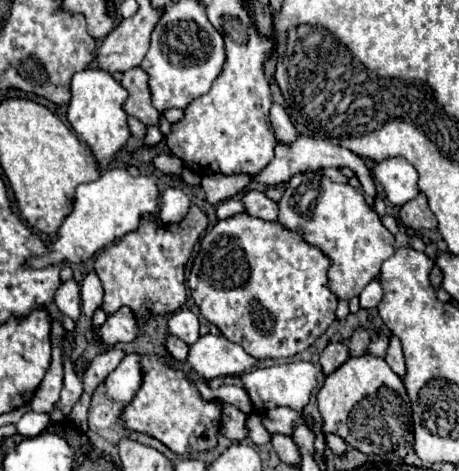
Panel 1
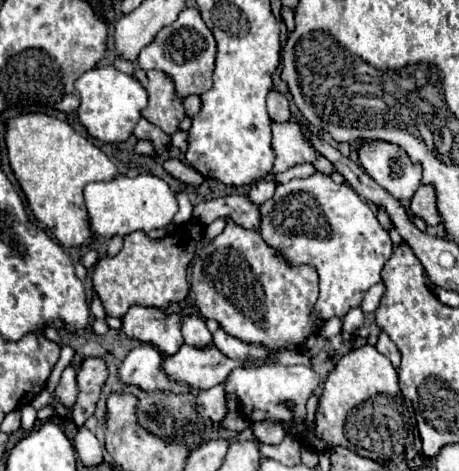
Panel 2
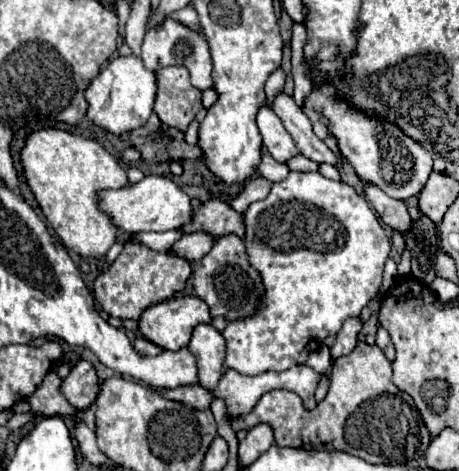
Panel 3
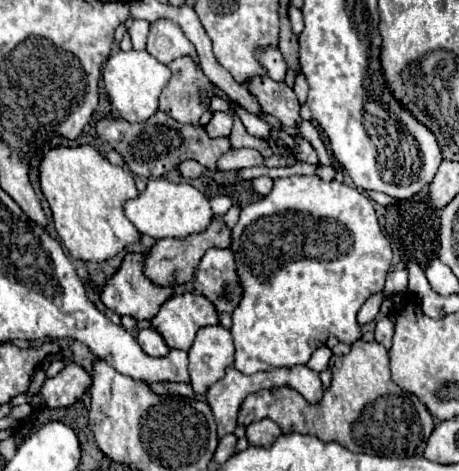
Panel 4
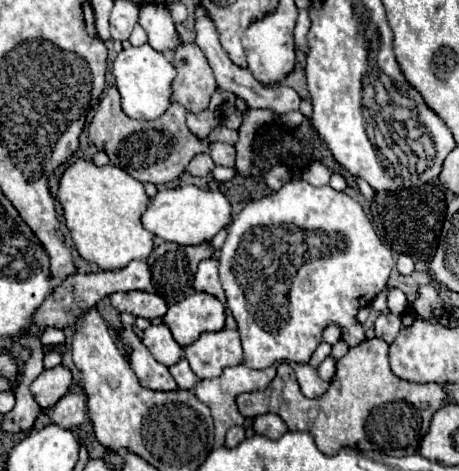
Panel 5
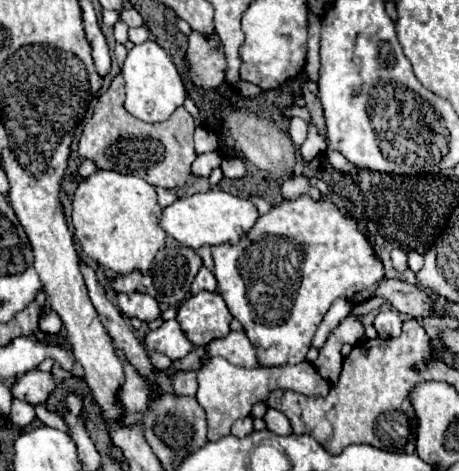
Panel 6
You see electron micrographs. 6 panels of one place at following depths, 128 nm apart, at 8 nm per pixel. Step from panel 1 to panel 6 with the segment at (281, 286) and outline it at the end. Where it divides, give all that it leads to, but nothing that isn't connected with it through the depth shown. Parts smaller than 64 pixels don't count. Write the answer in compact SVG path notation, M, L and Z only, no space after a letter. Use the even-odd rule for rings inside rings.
M200 268L200 272L196 274L196 278L192 280L192 294L198 294L202 290L208 290L208 292L216 292L216 278L214 274L208 270L208 268Z

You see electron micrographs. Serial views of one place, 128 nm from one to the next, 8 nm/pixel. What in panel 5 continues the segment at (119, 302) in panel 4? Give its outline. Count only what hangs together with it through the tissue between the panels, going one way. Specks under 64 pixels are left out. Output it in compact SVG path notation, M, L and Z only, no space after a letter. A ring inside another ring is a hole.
M140 290L116 292L116 294L110 296L110 302L118 312L128 312L128 314L142 316L142 318L148 318L148 320L162 318L164 312L168 310L166 302L160 296L140 292Z

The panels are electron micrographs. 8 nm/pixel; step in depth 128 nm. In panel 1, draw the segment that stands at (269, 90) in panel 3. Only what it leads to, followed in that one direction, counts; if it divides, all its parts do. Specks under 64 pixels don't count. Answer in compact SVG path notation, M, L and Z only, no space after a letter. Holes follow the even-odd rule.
M272 104L270 120L272 120L272 128L276 132L278 142L292 142L296 138L296 128L282 104Z

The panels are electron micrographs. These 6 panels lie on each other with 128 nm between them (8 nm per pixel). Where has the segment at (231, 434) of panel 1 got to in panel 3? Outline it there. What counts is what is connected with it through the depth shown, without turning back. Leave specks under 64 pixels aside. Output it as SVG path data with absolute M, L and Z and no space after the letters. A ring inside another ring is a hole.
M190 384L190 386L180 386L180 388L164 388L160 390L160 394L164 398L170 398L170 400L176 400L176 402L182 402L190 408L196 408L196 410L206 410L212 402L212 392L200 388L198 384Z

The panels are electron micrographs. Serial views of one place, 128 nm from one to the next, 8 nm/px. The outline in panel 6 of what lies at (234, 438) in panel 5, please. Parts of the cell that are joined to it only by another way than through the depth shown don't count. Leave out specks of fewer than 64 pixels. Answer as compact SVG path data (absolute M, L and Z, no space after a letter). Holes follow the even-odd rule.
M246 416L246 418L236 420L236 422L234 422L234 426L232 426L232 434L234 434L234 436L238 436L238 438L248 436L252 430L254 430L254 428L252 428L252 416Z

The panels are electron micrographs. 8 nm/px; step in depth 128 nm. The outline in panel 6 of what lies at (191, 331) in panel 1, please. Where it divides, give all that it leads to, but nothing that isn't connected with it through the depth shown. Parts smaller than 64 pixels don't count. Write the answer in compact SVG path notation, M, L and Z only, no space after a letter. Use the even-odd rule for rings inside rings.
M230 332L228 336L210 342L208 358L212 358L212 356L222 356L230 364L242 366L242 368L258 368L260 366L256 360L256 350L244 332Z

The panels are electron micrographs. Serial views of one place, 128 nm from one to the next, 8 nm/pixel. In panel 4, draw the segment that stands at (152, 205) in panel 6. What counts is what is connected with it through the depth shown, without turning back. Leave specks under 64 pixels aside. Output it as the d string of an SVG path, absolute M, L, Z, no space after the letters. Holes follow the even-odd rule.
M92 146L50 150L40 164L40 186L52 208L56 232L74 258L104 262L140 242L142 234L124 216L124 204L138 196L134 176L110 164Z

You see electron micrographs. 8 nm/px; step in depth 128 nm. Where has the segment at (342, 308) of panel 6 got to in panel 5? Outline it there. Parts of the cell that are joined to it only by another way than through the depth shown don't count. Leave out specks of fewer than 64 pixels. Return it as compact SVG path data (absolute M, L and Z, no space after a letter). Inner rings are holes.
M330 324L330 326L324 328L324 332L322 332L322 340L328 342L328 344L336 344L340 338L342 338L342 332L340 332L340 326L338 326L338 324Z

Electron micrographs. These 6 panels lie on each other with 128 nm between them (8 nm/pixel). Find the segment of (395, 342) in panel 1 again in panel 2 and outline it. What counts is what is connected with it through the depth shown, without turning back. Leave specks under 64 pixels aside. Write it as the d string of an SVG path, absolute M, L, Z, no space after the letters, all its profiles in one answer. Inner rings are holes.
M380 332L378 342L376 342L376 348L378 348L378 352L382 352L392 362L394 368L400 366L400 352L398 352L396 344L390 340L390 336L386 332Z

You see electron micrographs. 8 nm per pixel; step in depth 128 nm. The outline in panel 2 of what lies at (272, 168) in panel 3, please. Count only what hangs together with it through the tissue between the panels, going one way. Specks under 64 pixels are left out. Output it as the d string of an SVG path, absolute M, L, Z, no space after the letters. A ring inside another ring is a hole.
M296 164L296 166L288 168L286 172L280 172L280 176L274 174L274 180L276 180L278 184L284 184L284 182L290 182L292 178L306 178L306 176L310 176L310 174L314 174L314 172L316 172L316 170L314 170L312 164Z

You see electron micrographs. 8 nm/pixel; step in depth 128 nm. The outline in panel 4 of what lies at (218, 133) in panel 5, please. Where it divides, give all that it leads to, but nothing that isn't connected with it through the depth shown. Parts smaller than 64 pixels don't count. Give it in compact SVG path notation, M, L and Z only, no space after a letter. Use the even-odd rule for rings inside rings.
M160 110L144 124L130 124L118 112L110 112L108 116L96 122L96 132L102 140L110 142L118 154L122 154L124 166L134 176L142 178L160 178L184 160L198 160L208 170L214 170L218 156L232 146L228 138L210 138L204 128L192 124L180 124Z

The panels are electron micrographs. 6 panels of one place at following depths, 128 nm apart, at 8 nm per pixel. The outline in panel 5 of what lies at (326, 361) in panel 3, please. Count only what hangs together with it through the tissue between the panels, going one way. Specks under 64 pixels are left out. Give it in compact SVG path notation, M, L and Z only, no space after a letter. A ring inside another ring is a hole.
M320 342L320 344L318 344L318 348L314 350L314 354L312 354L312 358L310 358L310 362L308 362L308 364L310 364L312 368L318 368L318 366L320 366L320 362L330 354L330 350L332 350L332 346L330 346L328 342Z

